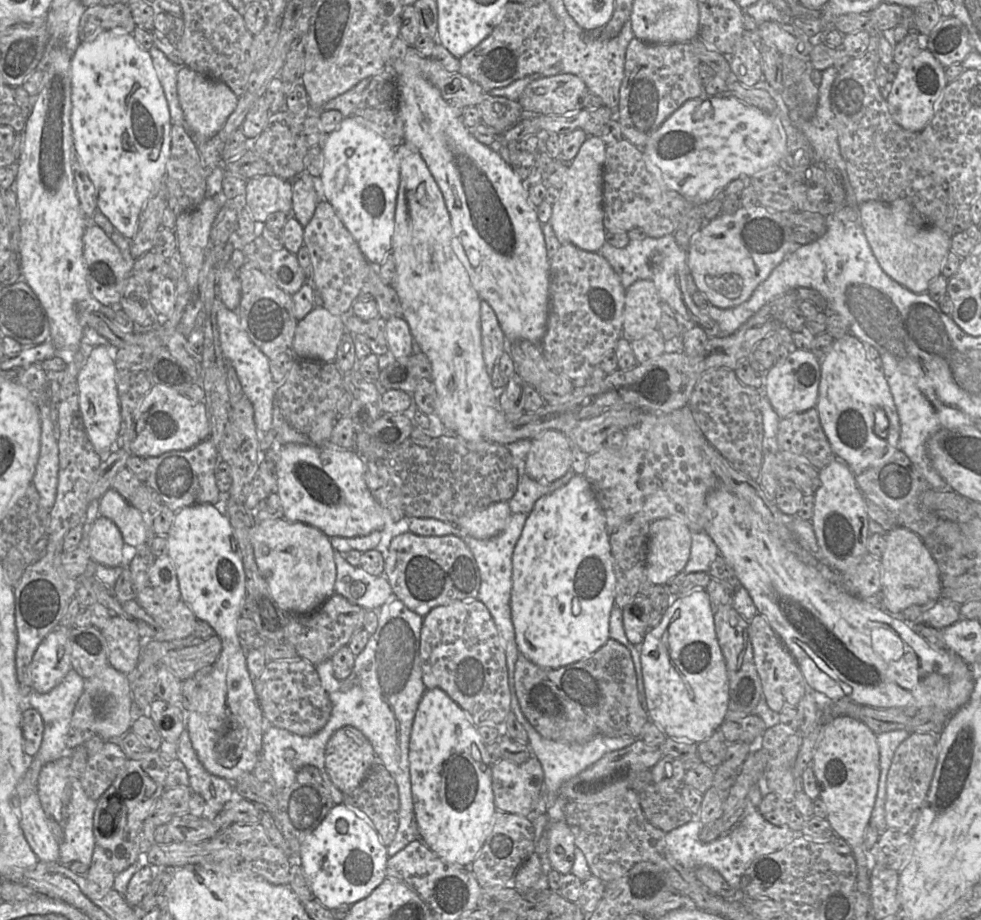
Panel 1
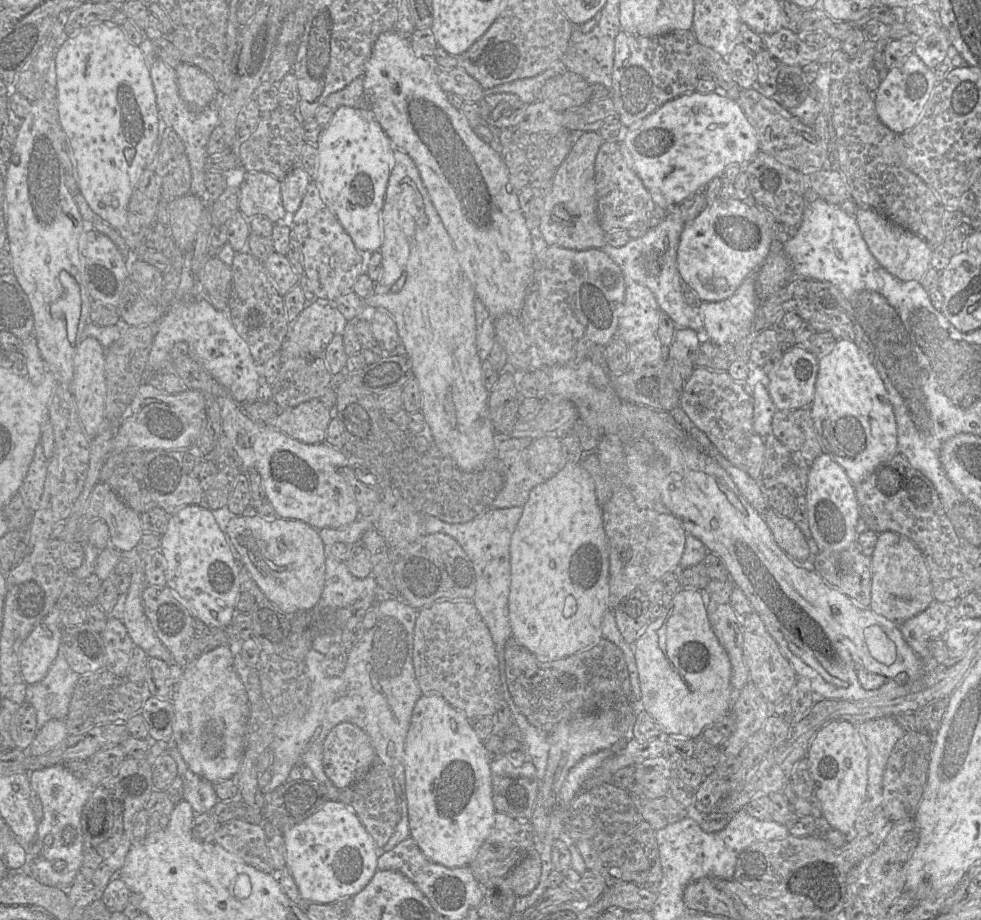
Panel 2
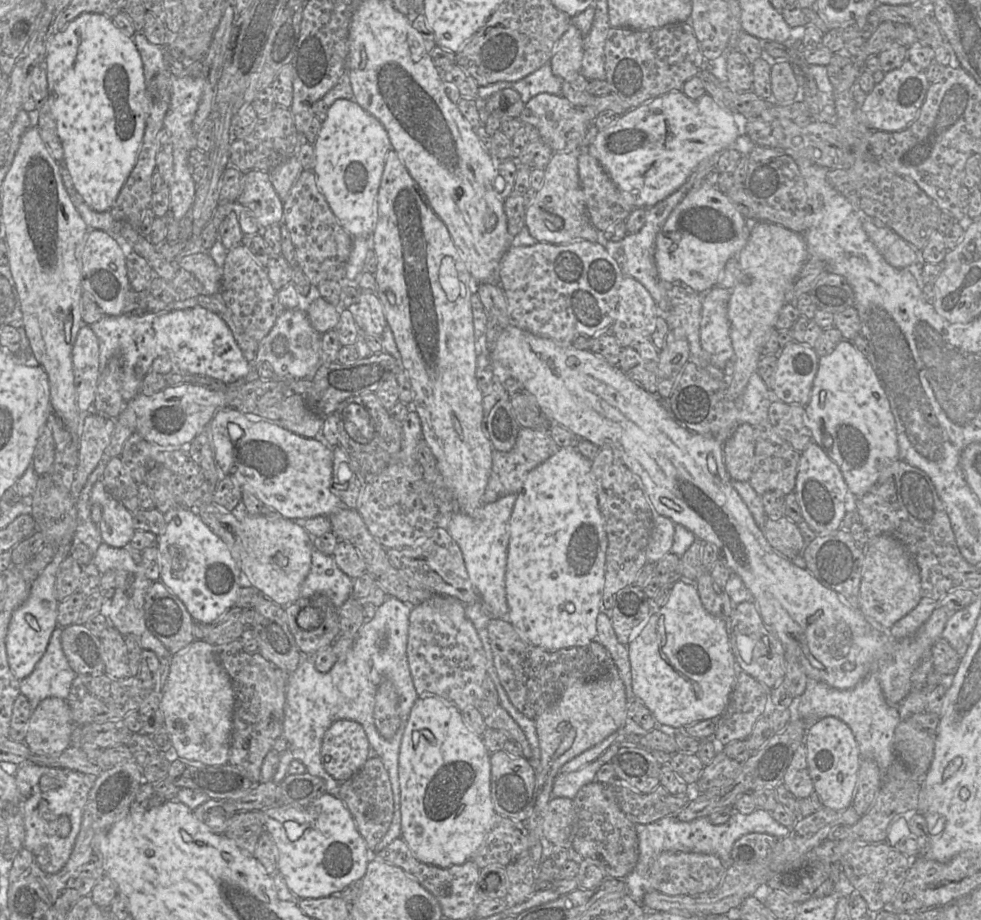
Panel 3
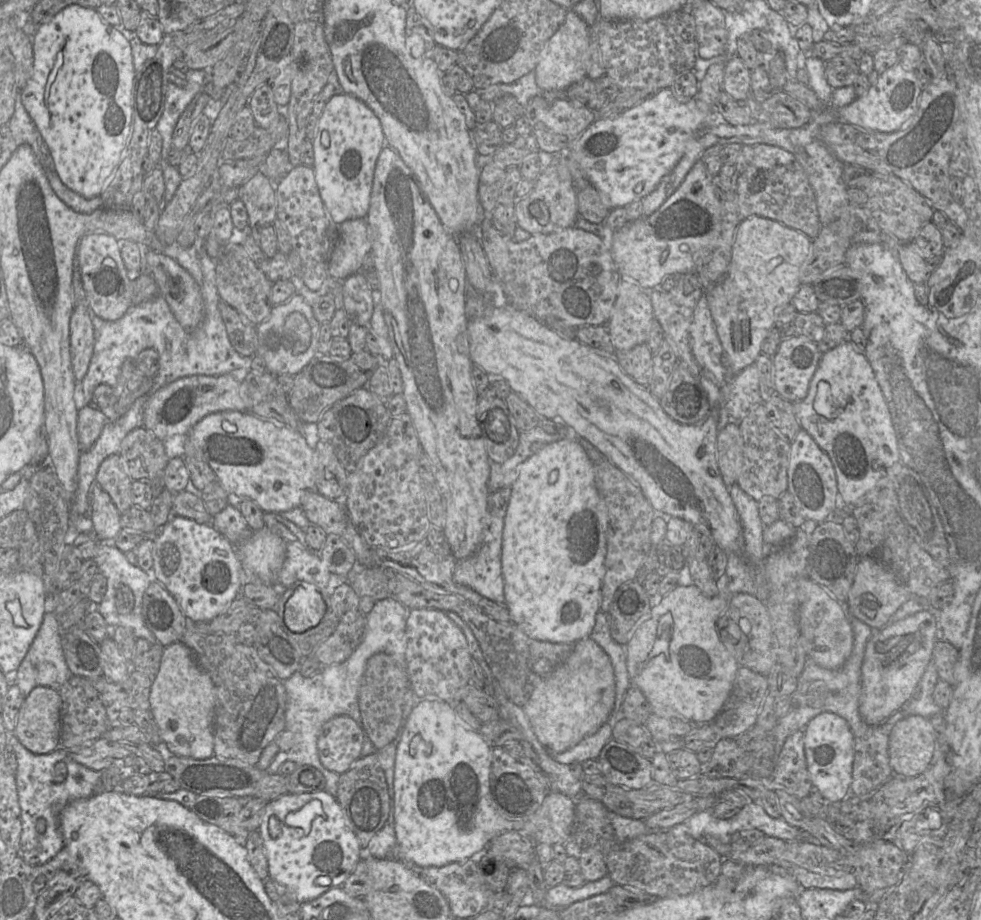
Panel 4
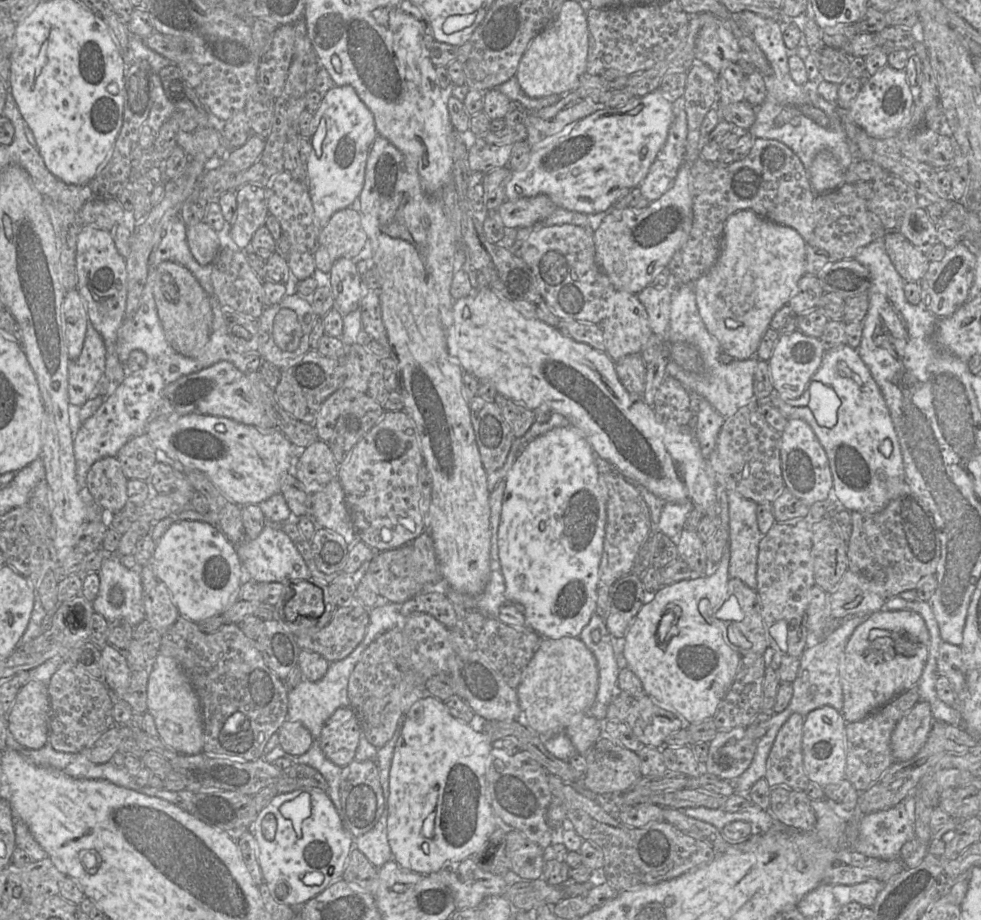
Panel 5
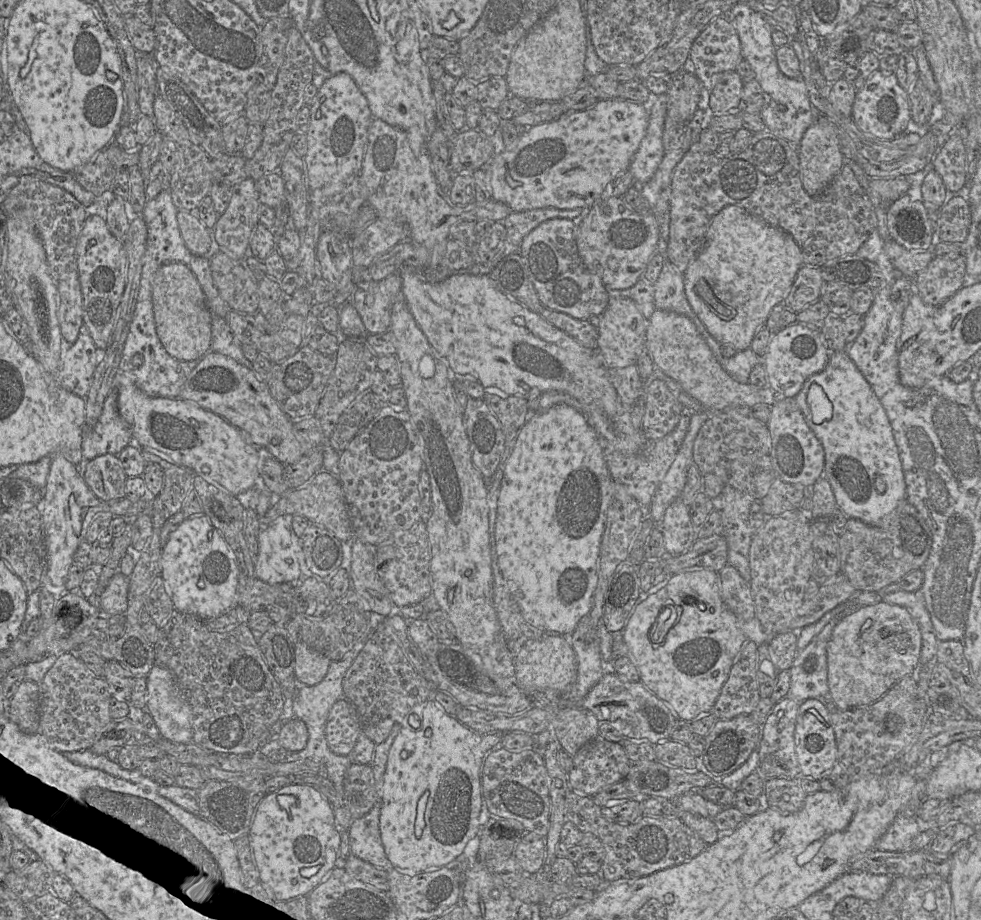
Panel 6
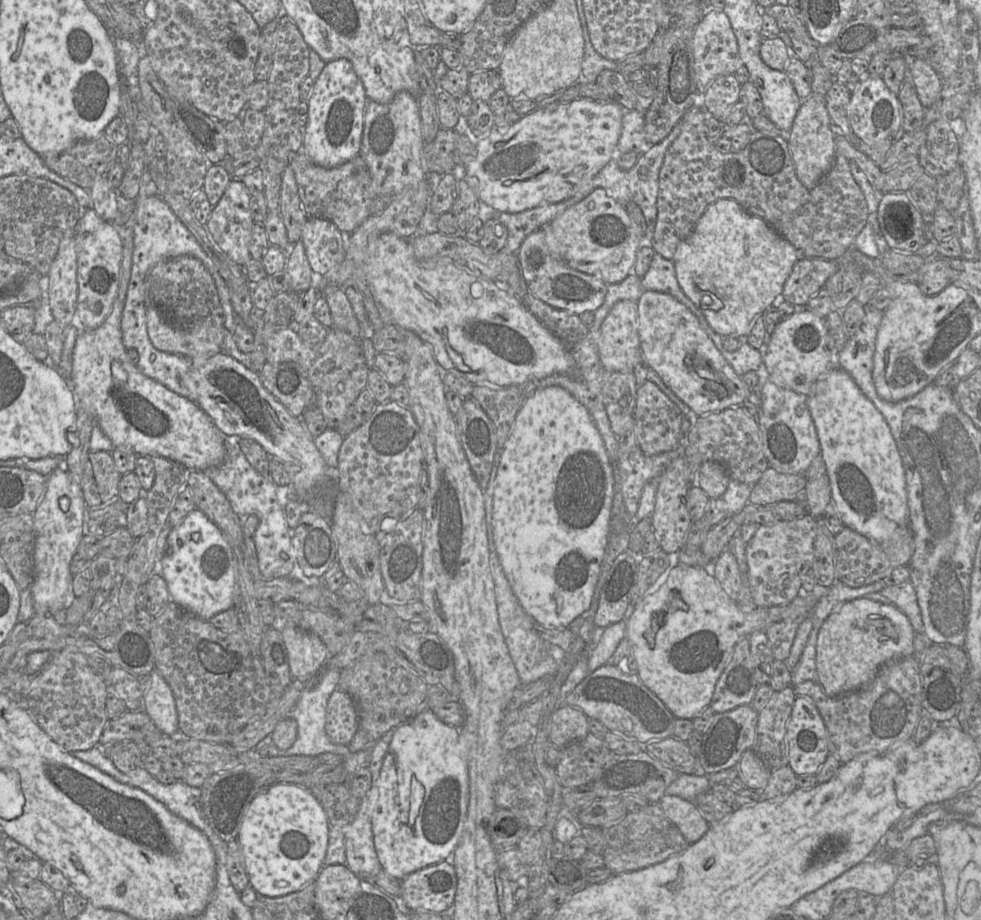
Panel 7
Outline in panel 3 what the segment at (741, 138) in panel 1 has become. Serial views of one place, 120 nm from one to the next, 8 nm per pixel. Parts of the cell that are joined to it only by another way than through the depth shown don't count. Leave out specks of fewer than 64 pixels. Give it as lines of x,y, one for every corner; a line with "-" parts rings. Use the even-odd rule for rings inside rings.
672,90
671,92
657,96
635,108
628,110
624,114
620,115
611,126
603,130
598,131
595,126
592,125
586,134
586,142
588,142
588,152
599,161
613,183
620,190
625,200
634,207
651,207
679,189
687,181
694,168
702,160
709,158
716,153
722,153
723,151
732,148
737,139
744,134
744,126
746,126
746,122
747,121
739,115
738,112
732,113
724,109
709,94
702,95
697,99
691,99
682,91

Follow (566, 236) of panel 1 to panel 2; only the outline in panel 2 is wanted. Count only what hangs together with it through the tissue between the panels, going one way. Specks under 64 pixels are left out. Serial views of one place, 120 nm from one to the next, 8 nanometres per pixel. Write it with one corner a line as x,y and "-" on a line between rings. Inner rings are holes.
586,131
586,132
570,132
570,133
575,133
575,139
573,141
571,150
565,160
561,163
559,167
556,168
555,175
552,179
552,189
550,193
544,198
544,209
543,212
539,218
539,229
546,241
546,243
549,246
559,246
562,248
567,248
567,249
573,249
573,250
587,250
590,248
599,248
601,249
605,244
605,233
603,229
601,228
597,216
597,201
596,201
596,190
595,190
595,158
598,153
598,150
604,141
601,136
594,131

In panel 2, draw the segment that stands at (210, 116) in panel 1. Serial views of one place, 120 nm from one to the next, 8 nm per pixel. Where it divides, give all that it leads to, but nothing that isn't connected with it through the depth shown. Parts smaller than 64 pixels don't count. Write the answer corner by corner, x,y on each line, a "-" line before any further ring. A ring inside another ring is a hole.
181,63
176,75
180,96
192,110
201,111
216,99
215,81
197,66

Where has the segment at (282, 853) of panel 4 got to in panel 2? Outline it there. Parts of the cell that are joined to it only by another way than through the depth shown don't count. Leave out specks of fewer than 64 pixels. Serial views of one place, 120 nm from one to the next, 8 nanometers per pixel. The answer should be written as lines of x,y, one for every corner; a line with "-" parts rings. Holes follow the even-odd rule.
340,800
325,801
314,814
283,832
282,835
286,867
297,885
301,898
306,901
333,904
343,898
352,898
369,883
378,870
379,848
358,816

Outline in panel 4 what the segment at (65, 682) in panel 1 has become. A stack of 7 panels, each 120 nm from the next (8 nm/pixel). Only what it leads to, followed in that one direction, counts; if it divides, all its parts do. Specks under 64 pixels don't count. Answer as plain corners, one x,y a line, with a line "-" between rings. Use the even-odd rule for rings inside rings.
46,612
27,654
11,681
18,685
26,698
37,686
46,686
58,691
72,675
64,656
57,617
53,612

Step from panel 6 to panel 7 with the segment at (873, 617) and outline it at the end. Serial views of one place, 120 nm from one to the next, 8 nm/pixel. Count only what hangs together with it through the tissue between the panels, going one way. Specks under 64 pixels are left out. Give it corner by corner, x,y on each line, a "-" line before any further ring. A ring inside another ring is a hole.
866,597
846,602
822,624
817,638
818,682
829,696
840,696
867,687
884,663
913,655
915,631
895,605
885,605

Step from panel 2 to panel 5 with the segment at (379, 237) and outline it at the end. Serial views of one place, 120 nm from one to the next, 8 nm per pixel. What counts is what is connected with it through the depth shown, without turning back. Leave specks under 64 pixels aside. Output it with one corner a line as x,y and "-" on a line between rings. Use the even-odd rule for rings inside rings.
350,85
334,86
323,96
311,122
307,185
319,227
338,210
357,206
364,185
367,159
378,136
372,112

